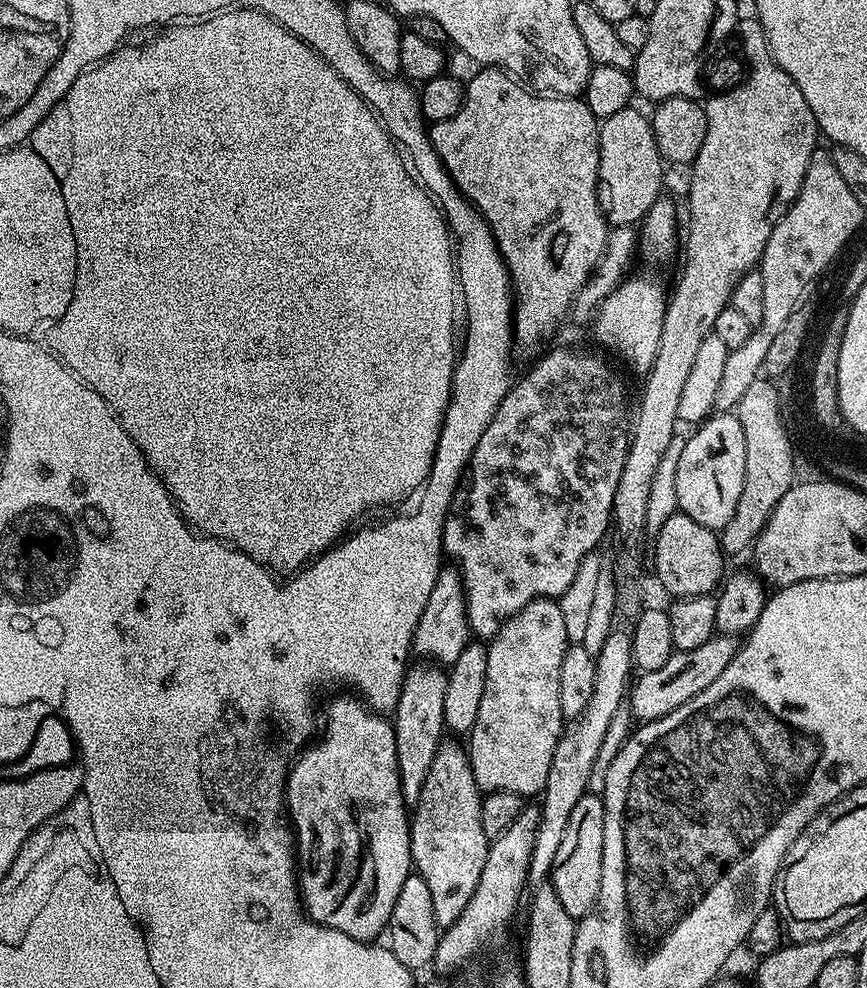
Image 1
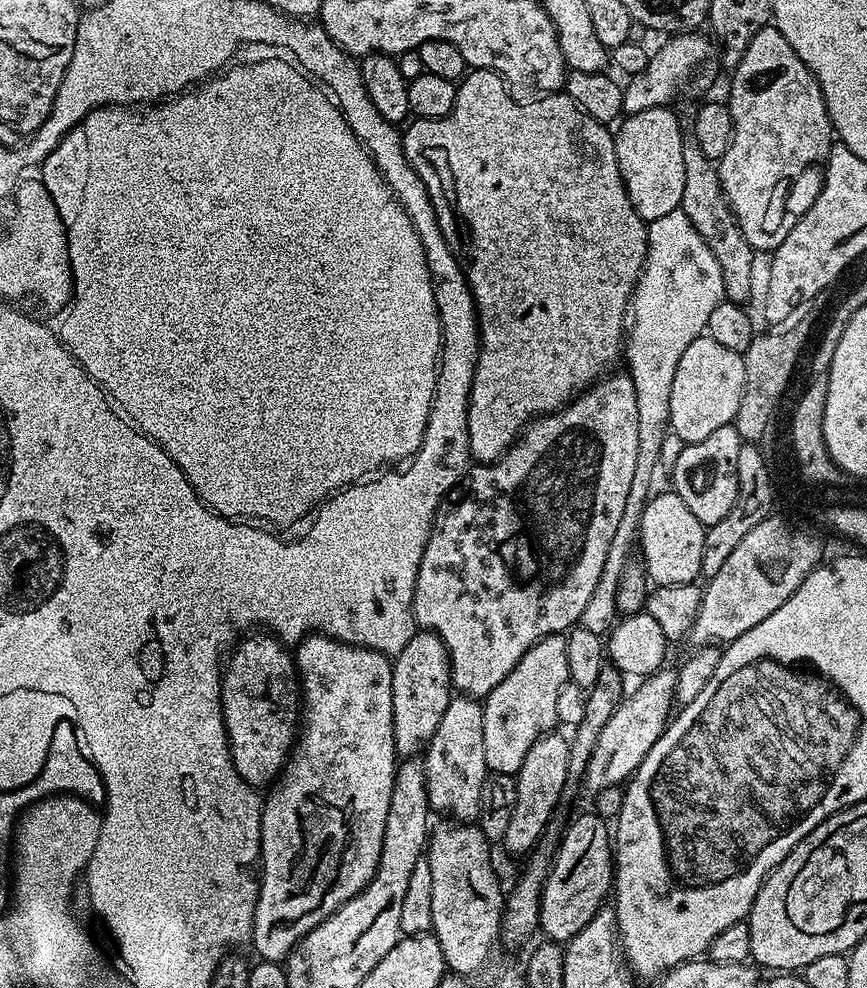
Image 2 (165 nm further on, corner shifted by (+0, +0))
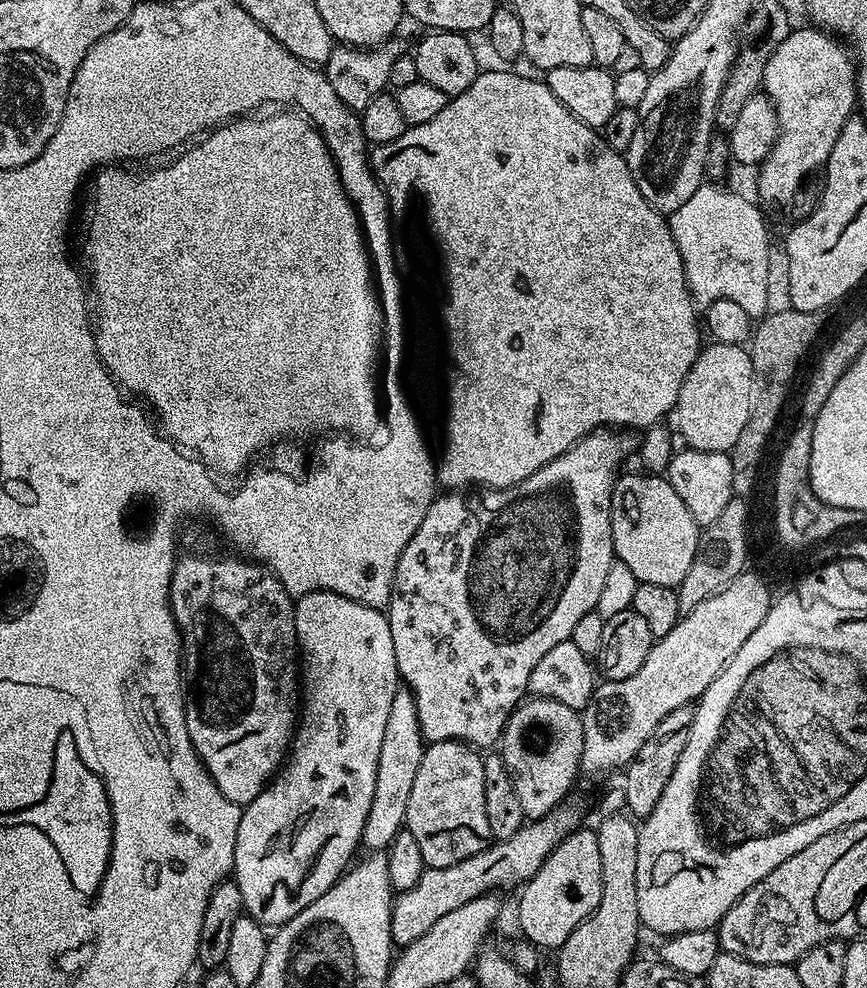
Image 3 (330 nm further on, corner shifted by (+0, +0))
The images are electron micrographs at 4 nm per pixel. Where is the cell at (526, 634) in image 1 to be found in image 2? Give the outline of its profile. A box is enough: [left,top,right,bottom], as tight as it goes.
[482,636,568,774]

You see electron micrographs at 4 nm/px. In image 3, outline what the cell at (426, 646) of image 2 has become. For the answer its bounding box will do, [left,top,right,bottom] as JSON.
[363,690,426,850]

